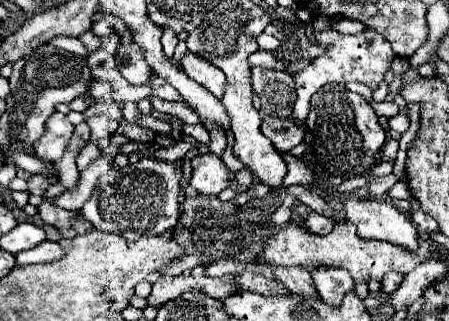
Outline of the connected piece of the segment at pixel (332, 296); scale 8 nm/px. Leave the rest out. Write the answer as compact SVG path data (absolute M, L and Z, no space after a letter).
M317 267L309 271L313 277L313 283L317 287L317 293L323 301L329 301L333 305L337 305L337 301L341 301L341 297L353 289L353 279L349 275L349 271L339 269L339 267Z

